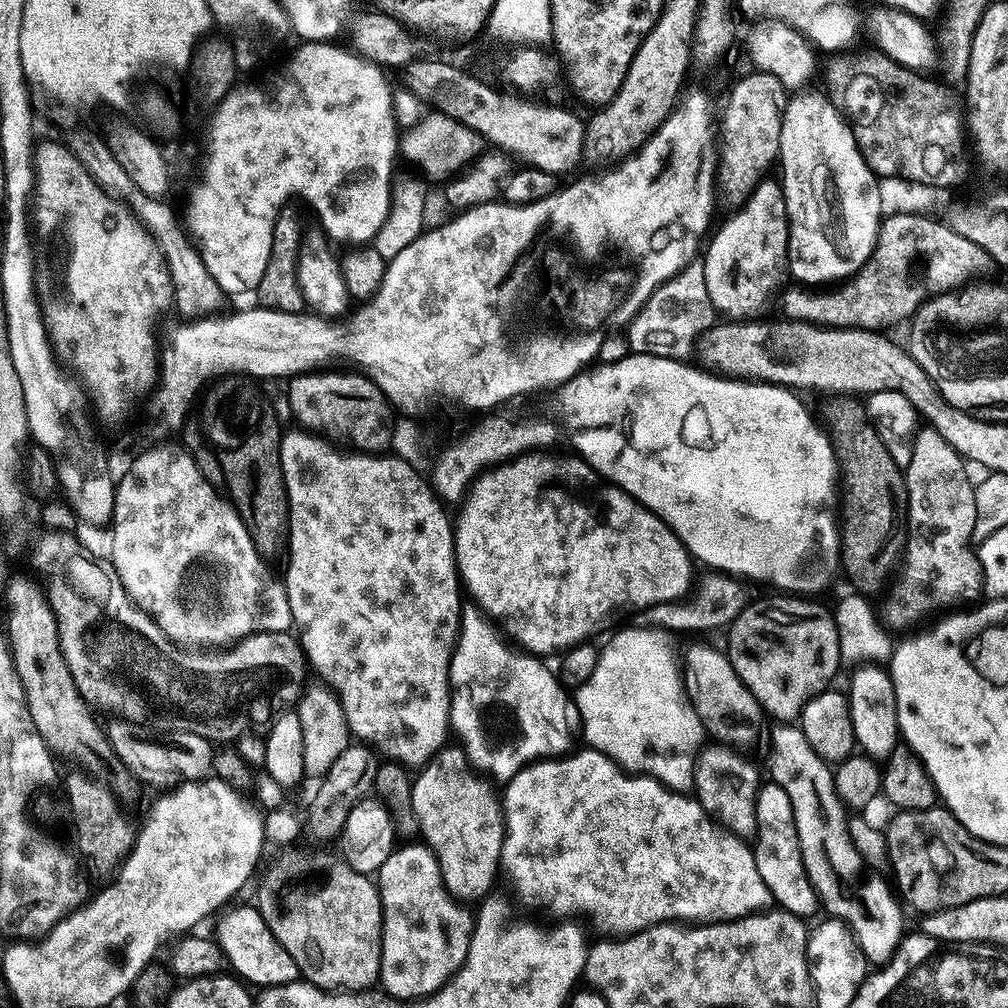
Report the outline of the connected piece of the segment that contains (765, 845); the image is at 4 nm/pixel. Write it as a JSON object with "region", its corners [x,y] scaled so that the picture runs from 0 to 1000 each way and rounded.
{"region":[[[767,776],[755,777],[754,786],[750,790],[748,844],[752,867],[756,867],[756,875],[760,875],[763,890],[784,907],[795,911],[808,908],[810,903],[812,904],[812,892],[797,857],[792,824],[789,822],[788,804],[785,803],[780,785]]]}

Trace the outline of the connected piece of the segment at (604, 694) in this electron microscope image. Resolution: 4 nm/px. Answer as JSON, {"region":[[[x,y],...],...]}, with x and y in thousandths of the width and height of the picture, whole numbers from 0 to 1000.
{"region":[[[628,621],[617,624],[603,640],[598,640],[589,669],[585,669],[583,676],[570,684],[569,702],[575,705],[575,718],[579,721],[578,737],[582,741],[604,750],[624,768],[647,770],[669,786],[682,787],[688,781],[690,751],[699,737],[700,727],[678,686],[672,656],[671,659],[667,656],[667,647],[654,629],[654,626],[645,623]]]}

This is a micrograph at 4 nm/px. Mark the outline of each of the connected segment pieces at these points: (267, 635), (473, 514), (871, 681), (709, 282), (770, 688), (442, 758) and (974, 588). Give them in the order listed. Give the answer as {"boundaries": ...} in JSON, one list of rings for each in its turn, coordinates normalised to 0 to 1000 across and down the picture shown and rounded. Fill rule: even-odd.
{"boundaries":[[[[98,559],[94,560],[93,565],[89,569],[89,576],[93,577],[93,586],[95,587],[95,611],[87,619],[87,623],[81,627],[81,631],[83,631],[81,635],[71,635],[69,629],[61,629],[61,631],[65,631],[65,637],[60,637],[60,639],[65,639],[65,641],[71,641],[71,647],[66,647],[63,650],[65,653],[65,661],[69,661],[69,669],[73,673],[75,683],[79,687],[79,691],[87,695],[88,699],[94,700],[96,703],[98,703],[97,701],[108,702],[111,708],[125,714],[130,714],[132,718],[152,718],[155,724],[159,726],[188,726],[188,728],[202,730],[207,736],[230,736],[233,735],[230,733],[238,726],[238,690],[246,690],[242,694],[242,710],[250,718],[263,717],[262,719],[265,719],[271,713],[272,708],[277,707],[283,700],[290,700],[295,697],[300,686],[298,673],[302,667],[301,662],[303,663],[304,657],[300,652],[300,644],[293,630],[287,629],[286,627],[253,627],[252,630],[246,631],[242,635],[236,635],[233,639],[223,642],[221,645],[191,645],[187,651],[179,651],[180,640],[166,631],[152,617],[150,611],[146,607],[142,607],[128,593],[127,587],[121,581],[119,574],[108,566],[106,563],[100,562]]],[[[523,450],[513,452],[495,463],[479,467],[469,477],[463,491],[455,501],[456,513],[450,516],[450,535],[452,537],[452,565],[458,576],[459,582],[468,589],[467,594],[481,610],[485,611],[493,620],[519,646],[531,649],[533,652],[543,652],[543,647],[556,647],[566,645],[573,639],[580,638],[587,630],[602,617],[606,611],[611,611],[614,607],[634,608],[640,603],[647,603],[651,599],[666,599],[675,597],[684,590],[683,582],[688,582],[687,563],[688,557],[683,551],[682,544],[674,536],[659,517],[633,499],[625,490],[621,490],[610,480],[602,478],[596,479],[596,484],[587,481],[589,469],[585,461],[578,454],[563,456],[559,460],[548,450]]],[[[857,657],[844,665],[839,689],[843,700],[843,716],[847,716],[847,732],[852,745],[870,756],[876,755],[891,741],[894,733],[887,677],[880,662],[872,658]]],[[[758,177],[737,195],[734,207],[714,222],[696,250],[700,288],[715,314],[737,318],[749,314],[766,282],[766,269],[775,265],[782,249],[782,209],[773,178]]],[[[766,589],[763,595],[750,595],[739,599],[726,618],[721,620],[722,656],[728,661],[732,673],[744,685],[744,688],[758,706],[762,705],[770,716],[790,716],[794,706],[813,687],[822,686],[829,666],[835,662],[832,647],[831,625],[826,608],[813,599],[806,599],[802,593],[787,593],[782,589]]],[[[441,740],[412,767],[409,776],[410,807],[414,812],[420,836],[433,849],[438,875],[445,886],[457,895],[472,895],[489,884],[492,864],[496,865],[500,838],[500,804],[497,791],[488,781],[489,775],[468,761],[459,741]]],[[[922,423],[912,424],[903,439],[903,458],[896,465],[901,488],[901,535],[897,537],[893,576],[891,571],[884,580],[875,605],[876,618],[885,625],[912,620],[912,615],[924,607],[956,601],[959,595],[971,596],[976,587],[971,554],[960,545],[967,520],[967,486],[956,465],[958,457]]]]}

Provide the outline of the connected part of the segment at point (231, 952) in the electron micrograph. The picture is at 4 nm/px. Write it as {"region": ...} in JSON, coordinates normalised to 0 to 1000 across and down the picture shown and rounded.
{"region":[[[250,899],[229,901],[227,900],[217,910],[219,913],[215,915],[214,926],[212,926],[212,932],[222,946],[225,959],[239,973],[245,974],[247,977],[254,976],[253,978],[258,980],[268,980],[295,971],[296,965],[292,950],[288,950],[288,946],[284,946],[282,939],[272,931],[268,919],[264,919],[260,907]]]}

